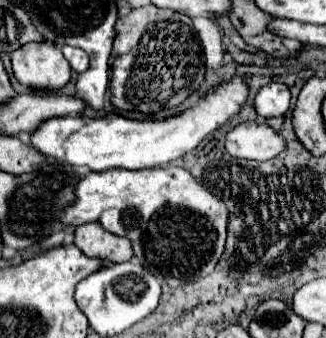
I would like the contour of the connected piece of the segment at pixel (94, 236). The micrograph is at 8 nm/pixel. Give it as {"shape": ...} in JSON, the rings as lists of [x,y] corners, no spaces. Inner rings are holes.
{"shape":[[[89,222],[75,228],[75,246],[83,250],[85,256],[99,258],[105,262],[125,262],[133,258],[131,242],[127,238],[103,230],[97,222]]]}

